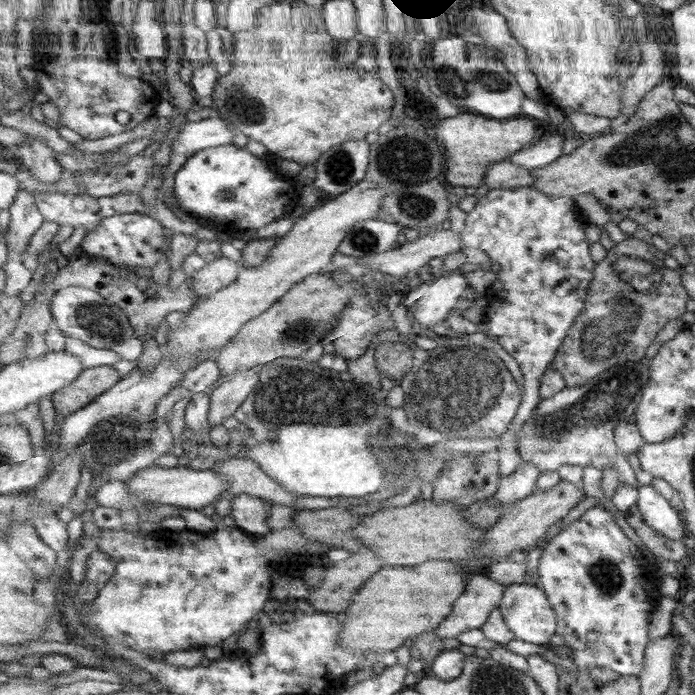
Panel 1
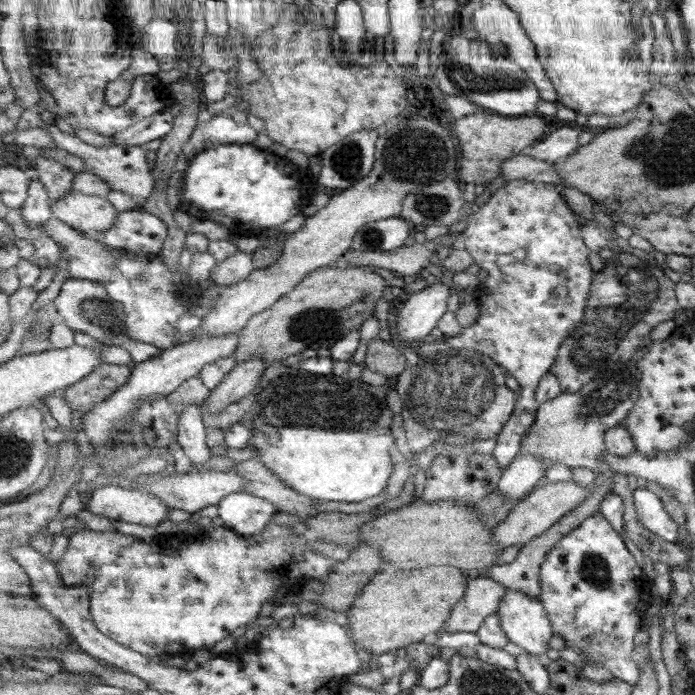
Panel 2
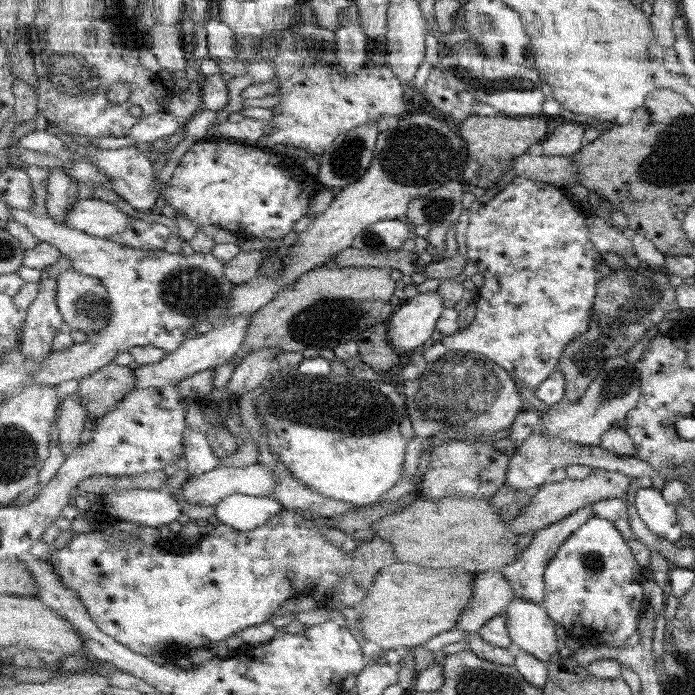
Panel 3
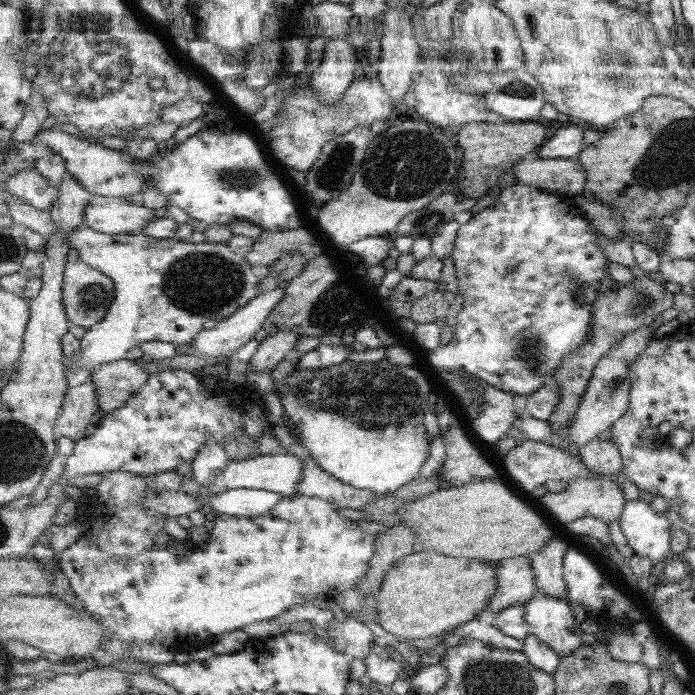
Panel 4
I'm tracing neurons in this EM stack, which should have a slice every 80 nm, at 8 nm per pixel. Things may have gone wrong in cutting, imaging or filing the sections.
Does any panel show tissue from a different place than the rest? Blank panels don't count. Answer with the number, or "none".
none

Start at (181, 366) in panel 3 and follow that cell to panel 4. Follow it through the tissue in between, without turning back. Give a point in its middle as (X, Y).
(232, 334)

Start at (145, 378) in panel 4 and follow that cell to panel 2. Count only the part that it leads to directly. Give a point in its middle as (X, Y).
(107, 380)

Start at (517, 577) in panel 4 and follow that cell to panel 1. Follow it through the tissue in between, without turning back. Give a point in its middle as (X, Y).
(483, 594)

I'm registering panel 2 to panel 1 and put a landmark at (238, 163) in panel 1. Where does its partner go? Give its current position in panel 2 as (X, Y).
(246, 159)

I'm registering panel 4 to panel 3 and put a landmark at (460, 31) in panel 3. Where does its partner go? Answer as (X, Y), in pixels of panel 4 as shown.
(455, 35)

